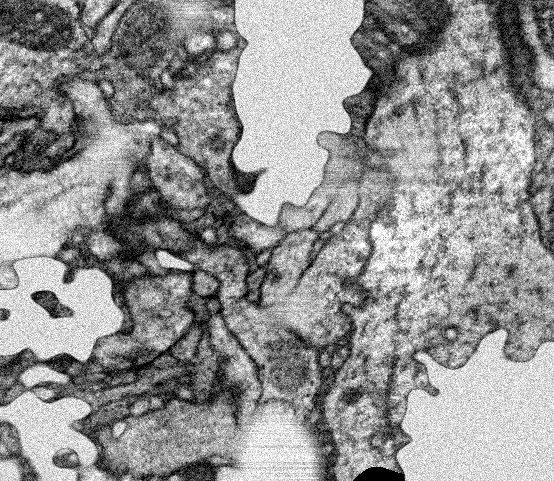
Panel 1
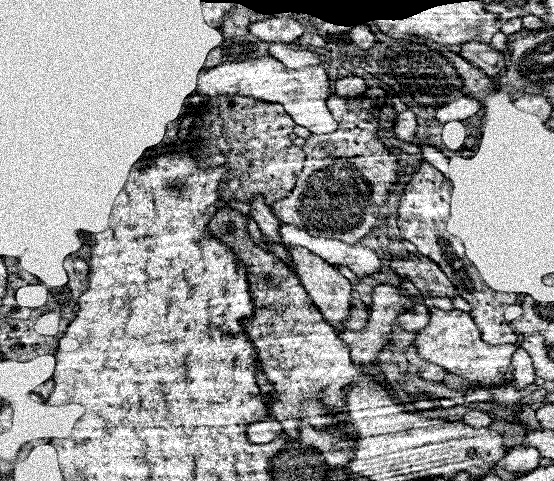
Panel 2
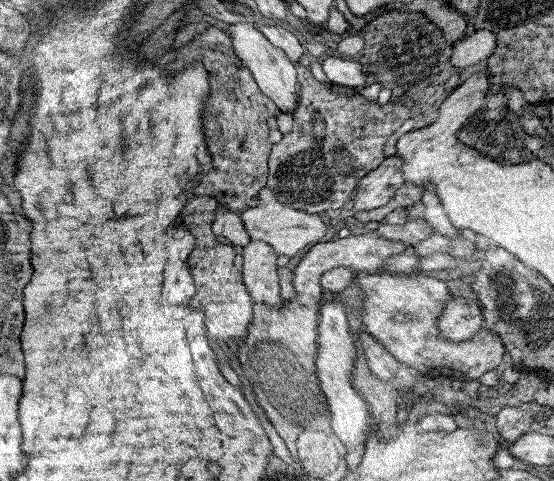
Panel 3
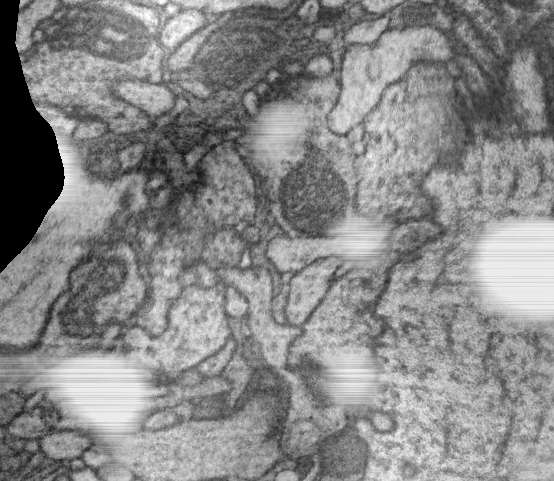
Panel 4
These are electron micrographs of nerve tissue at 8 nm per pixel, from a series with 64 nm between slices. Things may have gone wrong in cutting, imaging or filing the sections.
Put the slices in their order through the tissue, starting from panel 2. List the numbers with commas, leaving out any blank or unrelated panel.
2, 4, 1, 3

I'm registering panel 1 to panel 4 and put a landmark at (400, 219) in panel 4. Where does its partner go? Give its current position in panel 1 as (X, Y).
(364, 169)

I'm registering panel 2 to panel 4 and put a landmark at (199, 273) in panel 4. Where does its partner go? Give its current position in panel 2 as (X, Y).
(460, 303)

